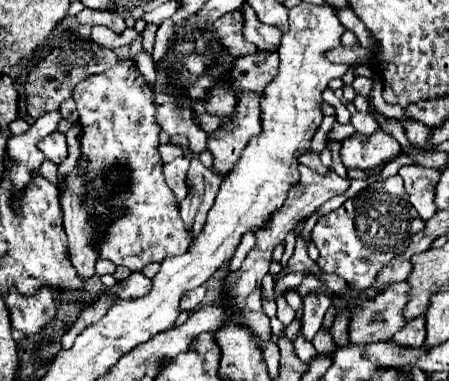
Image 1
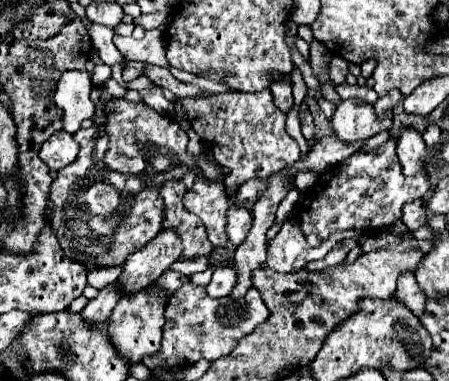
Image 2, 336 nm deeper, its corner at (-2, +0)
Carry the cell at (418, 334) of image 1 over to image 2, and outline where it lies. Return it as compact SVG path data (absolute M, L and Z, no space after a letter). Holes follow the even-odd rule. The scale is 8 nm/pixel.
M404 271L398 277L398 285L396 285L394 297L398 297L398 301L402 301L408 309L412 309L414 315L418 315L418 317L422 315L422 309L424 309L424 303L426 303L426 295L418 287L412 271Z

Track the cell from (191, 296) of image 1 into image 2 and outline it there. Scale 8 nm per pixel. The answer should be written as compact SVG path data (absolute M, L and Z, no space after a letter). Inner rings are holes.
M220 267L220 269L214 269L212 281L208 283L206 291L214 299L228 297L232 293L234 285L236 285L236 269L234 267Z

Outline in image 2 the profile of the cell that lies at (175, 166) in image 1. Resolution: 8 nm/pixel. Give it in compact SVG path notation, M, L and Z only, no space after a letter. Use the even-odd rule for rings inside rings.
M268 89L258 93L218 93L214 97L202 97L202 101L178 101L184 105L188 121L192 129L202 137L204 147L212 153L216 163L228 169L230 185L240 187L250 179L266 179L272 173L284 169L286 165L292 165L300 157L298 143L284 129L286 115L272 103L272 93Z

